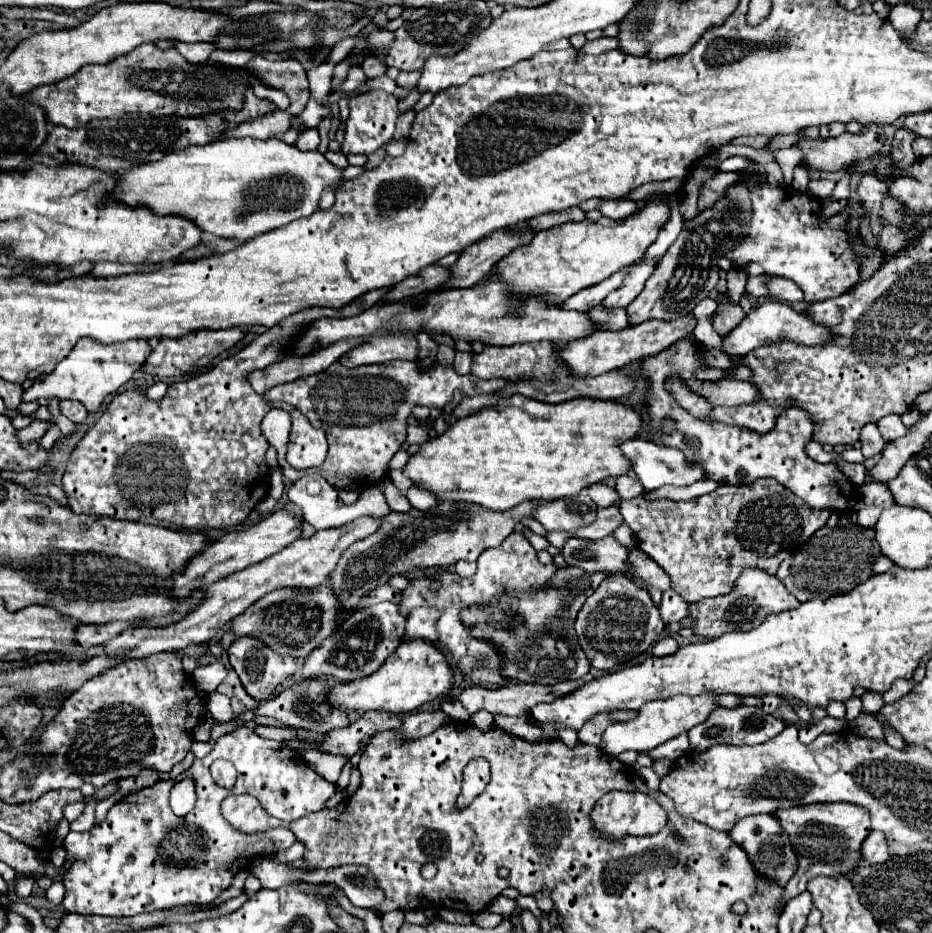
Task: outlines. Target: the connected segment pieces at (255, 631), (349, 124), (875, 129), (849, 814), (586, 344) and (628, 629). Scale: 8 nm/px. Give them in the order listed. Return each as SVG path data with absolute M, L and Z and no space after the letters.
M318 585L314 589L280 589L258 599L246 613L232 621L232 631L236 637L254 637L266 647L274 649L278 655L308 657L322 641L334 633L338 625L338 599L330 593L330 587Z
M372 90L356 95L350 105L350 119L346 121L346 135L344 135L344 143L342 143L342 153L344 155L348 155L348 153L364 153L364 155L374 153L378 147L386 145L392 139L396 119L398 119L398 99L394 95L382 90Z
M866 125L858 135L844 133L836 139L806 139L798 141L804 151L804 163L810 171L828 173L838 171L842 165L868 159L876 155L886 141L884 129L878 125Z
M814 803L792 809L778 809L772 813L782 829L788 833L794 851L798 855L798 871L784 887L782 907L806 891L806 883L818 875L848 875L850 869L858 865L858 845L866 839L870 831L870 817L866 817L866 809L858 809L858 805L842 805L842 803Z
M686 315L680 317L678 321L646 321L636 327L626 327L622 331L596 331L590 337L582 341L572 341L568 343L562 351L560 357L564 359L566 365L570 365L572 373L578 377L596 377L606 371L626 367L632 361L638 361L640 357L650 357L658 355L660 351L668 349L674 345L678 339L686 337L692 329L696 327L696 317Z
M626 575L606 577L600 587L586 599L576 619L578 641L592 667L600 671L610 671L612 667L628 663L634 657L646 653L648 647L658 641L664 629L666 623L650 601L646 589L638 587Z

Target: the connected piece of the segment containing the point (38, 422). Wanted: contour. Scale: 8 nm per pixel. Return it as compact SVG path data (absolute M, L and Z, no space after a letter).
M34 419L28 427L24 427L24 429L18 431L18 441L20 441L22 447L26 447L26 445L42 439L48 429L50 429L50 423L42 421L42 419Z

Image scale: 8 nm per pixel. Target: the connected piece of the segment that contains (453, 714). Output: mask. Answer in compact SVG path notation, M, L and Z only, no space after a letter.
M444 700L441 704L441 709L455 721L466 722L470 717L466 709L455 700Z

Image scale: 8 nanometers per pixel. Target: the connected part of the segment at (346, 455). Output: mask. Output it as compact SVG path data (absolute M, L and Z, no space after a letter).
M386 361L382 365L366 365L366 367L356 367L356 369L346 369L340 363L332 363L322 373L316 373L310 377L300 377L292 383L282 383L282 385L276 385L270 391L266 391L266 399L272 399L272 401L280 399L280 401L294 405L314 427L322 427L328 437L328 457L320 467L316 467L312 471L296 471L294 469L292 471L294 477L290 479L290 463L284 461L284 455L280 455L280 449L278 449L278 457L282 461L280 469L282 469L286 481L294 481L294 483L300 477L304 477L306 473L318 473L336 489L362 491L368 487L376 487L388 475L390 459L396 455L400 445L406 441L406 425L408 425L408 419L416 405L422 405L428 409L442 409L446 403L450 403L454 391L462 391L464 395L472 397L472 395L480 395L480 393L496 393L504 385L506 385L506 381L502 381L502 379L482 381L474 375L462 377L452 367L440 367L440 365L430 367L426 373L418 373L416 361Z

